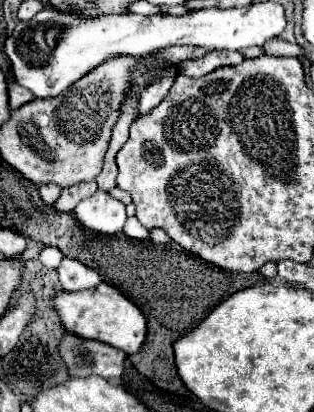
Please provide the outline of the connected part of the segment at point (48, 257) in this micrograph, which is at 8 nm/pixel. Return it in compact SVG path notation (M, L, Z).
M43 248L41 254L39 254L39 262L43 266L47 266L47 268L57 268L59 262L61 262L61 258L63 258L63 254L57 248Z

